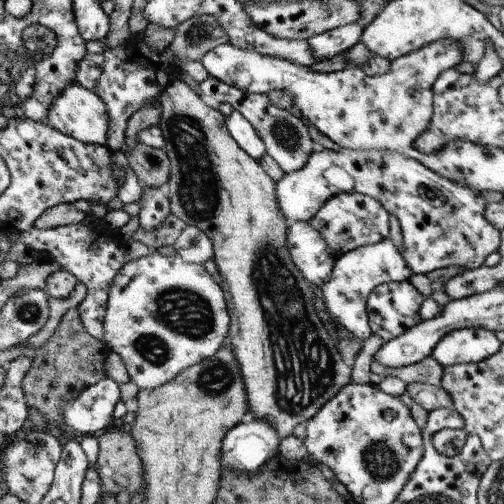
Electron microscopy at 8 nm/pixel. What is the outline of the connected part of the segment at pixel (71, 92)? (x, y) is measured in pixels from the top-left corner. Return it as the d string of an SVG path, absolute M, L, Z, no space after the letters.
M77 82L68 84L50 104L46 123L64 135L70 136L83 144L106 146L109 117L103 101L91 90L83 88Z

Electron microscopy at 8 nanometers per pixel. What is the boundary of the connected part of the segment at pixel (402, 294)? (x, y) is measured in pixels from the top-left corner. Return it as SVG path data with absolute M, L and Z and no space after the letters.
M391 281L376 286L366 298L370 332L383 342L402 335L423 321L419 316L423 298L409 281Z

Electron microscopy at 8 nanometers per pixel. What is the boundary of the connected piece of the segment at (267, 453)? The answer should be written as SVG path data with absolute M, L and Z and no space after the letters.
M265 419L237 423L223 437L220 446L221 468L231 467L240 472L253 473L267 459L278 454L281 438Z

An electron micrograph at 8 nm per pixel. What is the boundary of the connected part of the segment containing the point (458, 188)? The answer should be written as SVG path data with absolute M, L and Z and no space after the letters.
M316 148L299 170L285 173L275 183L277 204L287 223L308 221L333 194L349 193L351 190L376 200L398 220L403 238L403 250L399 252L413 275L424 275L445 266L478 269L483 266L487 255L499 248L500 232L485 220L483 211L486 202L480 192L463 183L445 179L420 162L393 151Z

